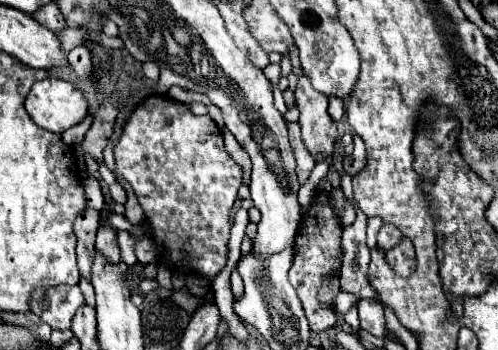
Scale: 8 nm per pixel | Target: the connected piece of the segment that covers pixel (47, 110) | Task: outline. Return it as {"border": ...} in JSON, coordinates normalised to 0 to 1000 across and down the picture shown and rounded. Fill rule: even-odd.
{"border":[[[100,217],[60,251],[52,320],[80,366],[120,383],[177,326],[177,291],[149,240]]]}

